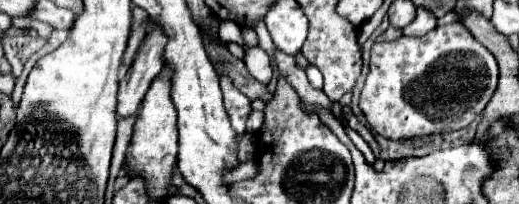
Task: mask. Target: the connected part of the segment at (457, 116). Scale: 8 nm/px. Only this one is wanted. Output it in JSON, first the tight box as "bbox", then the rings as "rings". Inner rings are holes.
{"bbox":[358,23,498,141],"rings":[[[450,23],[436,27],[424,37],[400,37],[396,41],[374,43],[370,53],[370,71],[362,87],[358,105],[368,125],[382,137],[400,141],[436,133],[448,133],[468,127],[486,107],[498,83],[498,63],[492,53],[480,45],[464,25]]]}

